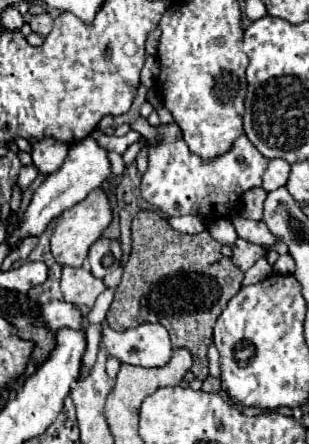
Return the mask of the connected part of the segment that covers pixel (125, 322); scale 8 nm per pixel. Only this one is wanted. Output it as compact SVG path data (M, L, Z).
M140 210L136 214L136 218L132 220L132 250L130 250L130 258L124 266L124 274L122 274L122 282L114 294L114 302L112 308L106 314L106 322L112 330L124 332L128 328L136 328L138 324L144 322L160 322L172 338L172 346L174 348L188 348L194 364L192 364L192 372L198 380L206 380L208 376L208 344L212 338L212 328L218 320L218 316L222 314L222 310L226 308L228 300L232 296L238 294L244 272L240 272L236 266L230 264L228 258L224 258L220 254L220 242L216 242L208 230L200 232L200 234L182 234L178 230L174 230L166 218L162 218L156 212L150 210Z

